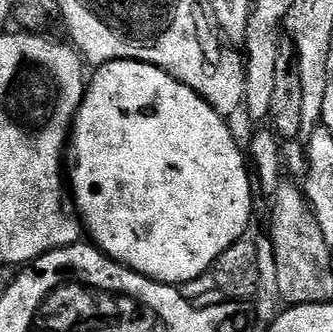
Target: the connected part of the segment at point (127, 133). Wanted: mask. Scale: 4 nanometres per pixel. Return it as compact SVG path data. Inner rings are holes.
M107 61L93 73L72 123L66 150L70 197L87 236L92 236L91 244L111 261L164 285L179 287L198 279L213 268L227 248L247 234L248 221L244 217L250 216L252 209L236 205L252 197L245 154L240 154L232 142L221 113L166 71L145 61ZM220 169L224 169L228 189L220 186Z

